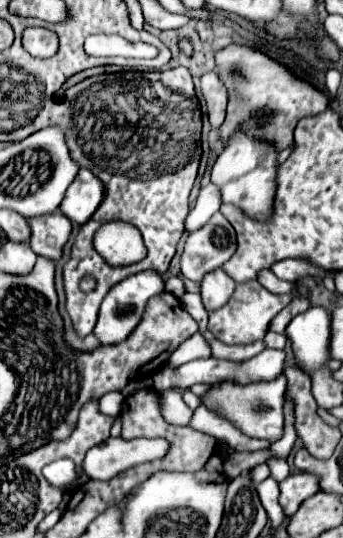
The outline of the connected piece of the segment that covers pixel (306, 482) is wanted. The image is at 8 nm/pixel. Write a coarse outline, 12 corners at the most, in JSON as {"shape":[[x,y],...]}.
{"shape":[[292,473],[280,483],[278,503],[290,517],[320,491],[318,477]]}

